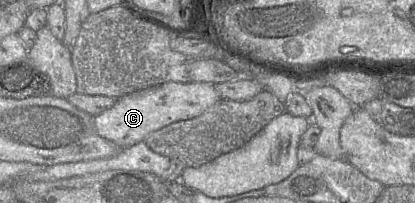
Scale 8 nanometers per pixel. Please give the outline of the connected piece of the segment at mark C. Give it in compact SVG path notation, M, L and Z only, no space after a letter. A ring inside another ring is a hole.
M165 82L117 98L114 106L93 117L94 126L101 137L125 148L171 123L199 116L219 99L215 84L210 82Z

